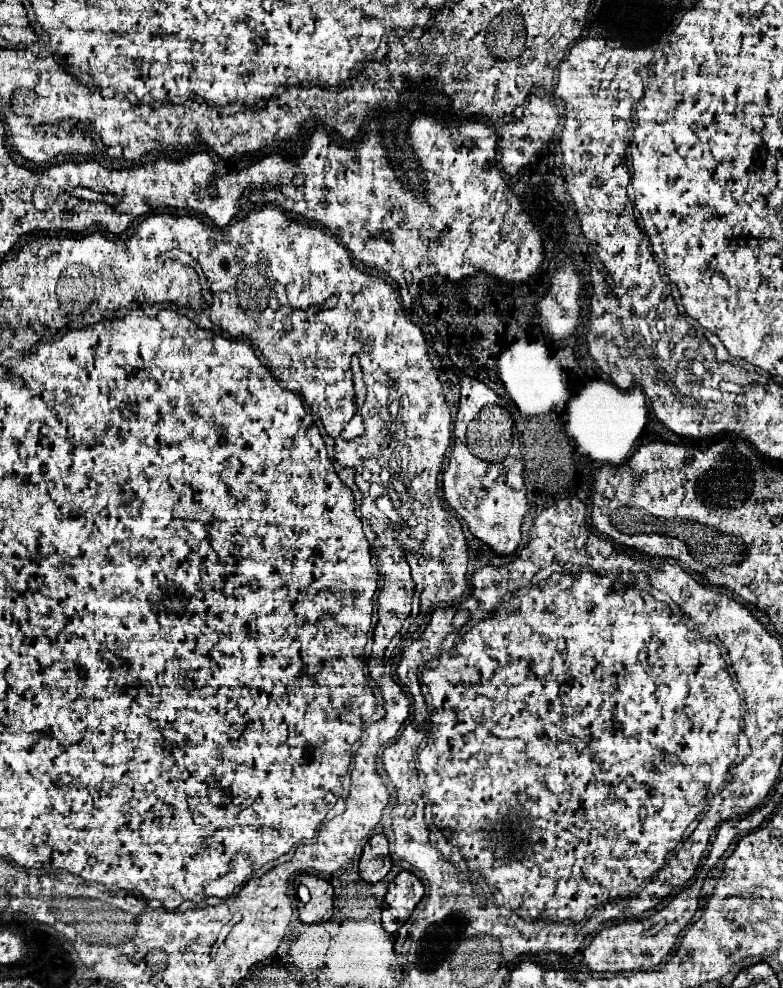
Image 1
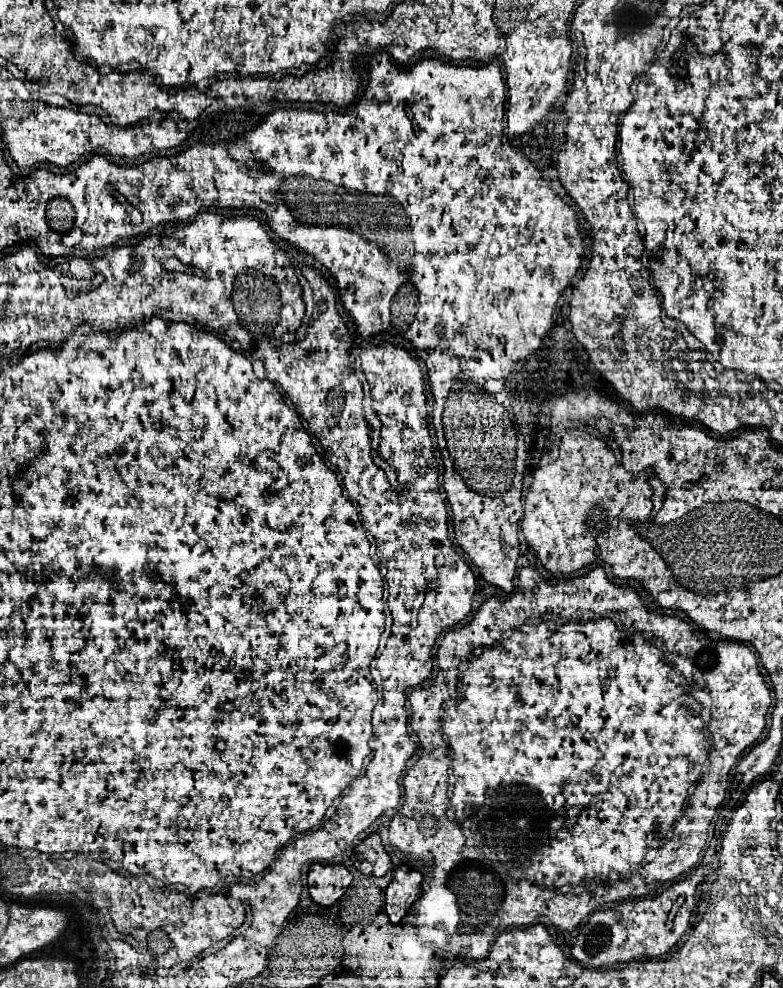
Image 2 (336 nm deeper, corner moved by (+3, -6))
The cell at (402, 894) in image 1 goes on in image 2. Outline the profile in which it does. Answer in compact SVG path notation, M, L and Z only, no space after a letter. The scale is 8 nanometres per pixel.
M400 866L394 872L392 882L386 890L386 912L392 924L398 924L414 900L420 896L422 874L410 866Z

